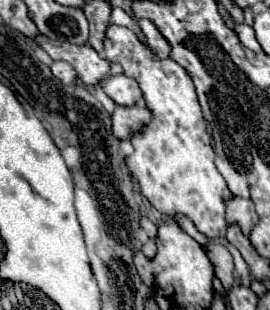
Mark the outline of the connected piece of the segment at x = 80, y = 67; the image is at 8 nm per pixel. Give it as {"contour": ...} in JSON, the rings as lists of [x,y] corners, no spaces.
{"contour":[[[36,34],[34,36],[34,42],[38,48],[42,48],[44,52],[48,52],[48,56],[52,60],[64,60],[68,62],[78,78],[86,84],[98,84],[102,78],[106,78],[110,72],[110,62],[100,58],[100,54],[88,46],[88,44],[82,44],[82,46],[76,46],[76,44],[70,44],[70,42],[60,42],[60,40],[52,40],[44,34]]]}

